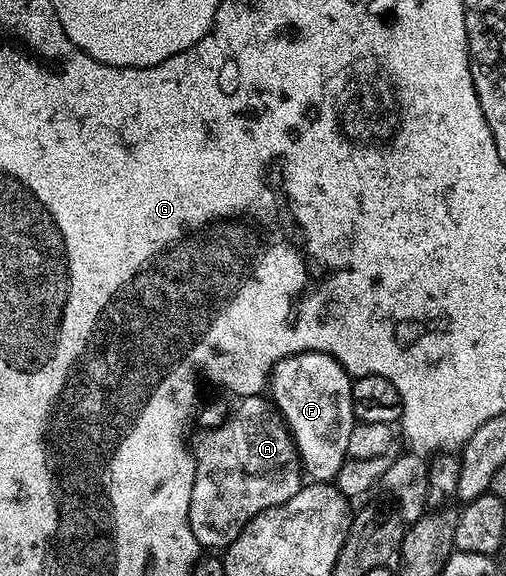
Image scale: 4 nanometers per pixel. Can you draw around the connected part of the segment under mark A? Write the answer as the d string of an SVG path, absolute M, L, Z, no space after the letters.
M264 394L244 395L232 405L233 412L217 427L218 433L226 435L229 440L224 443L223 440L217 439L212 443L211 440L205 439L195 447L197 468L195 485L191 485L189 524L191 533L195 533L195 541L199 541L203 549L229 547L256 515L275 505L283 505L283 501L291 501L291 497L295 497L295 493L299 493L303 486L301 458L296 444L293 443L293 435L280 411Z

